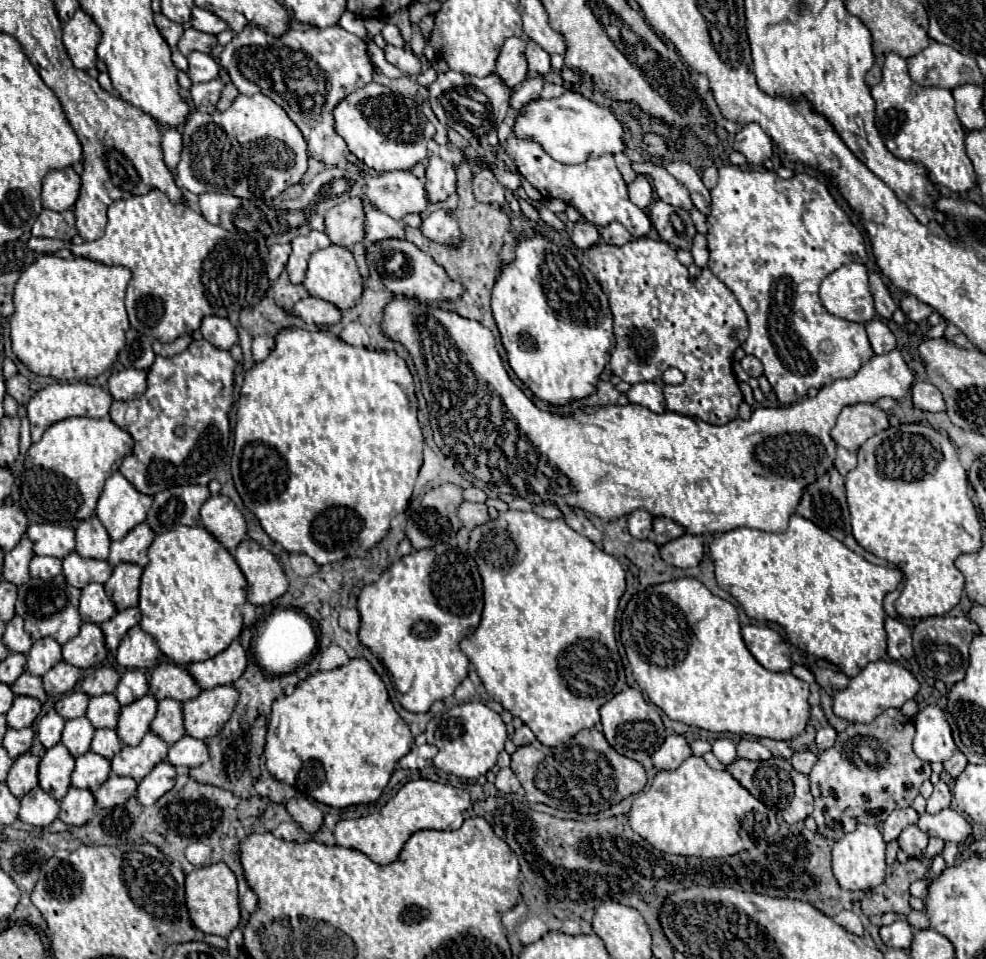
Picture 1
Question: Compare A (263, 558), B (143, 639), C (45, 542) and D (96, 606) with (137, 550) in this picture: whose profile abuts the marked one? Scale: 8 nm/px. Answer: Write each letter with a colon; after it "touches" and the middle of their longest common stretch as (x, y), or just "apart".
A: apart
B: apart
C: apart
D: apart

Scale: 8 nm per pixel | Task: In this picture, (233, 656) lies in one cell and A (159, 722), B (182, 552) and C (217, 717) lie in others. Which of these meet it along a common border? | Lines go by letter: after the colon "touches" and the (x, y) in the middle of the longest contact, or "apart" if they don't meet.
A: apart
B: touches (215, 654)
C: touches (217, 686)

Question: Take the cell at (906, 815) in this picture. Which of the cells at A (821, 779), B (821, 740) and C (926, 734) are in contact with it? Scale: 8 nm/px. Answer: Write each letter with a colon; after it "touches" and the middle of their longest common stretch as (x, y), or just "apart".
A: touches (895, 810)
B: apart
C: apart

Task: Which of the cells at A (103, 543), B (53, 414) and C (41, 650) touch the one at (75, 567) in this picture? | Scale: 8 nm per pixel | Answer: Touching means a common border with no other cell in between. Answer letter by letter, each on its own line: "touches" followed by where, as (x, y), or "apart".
A: touches (89, 556)
B: apart
C: apart

